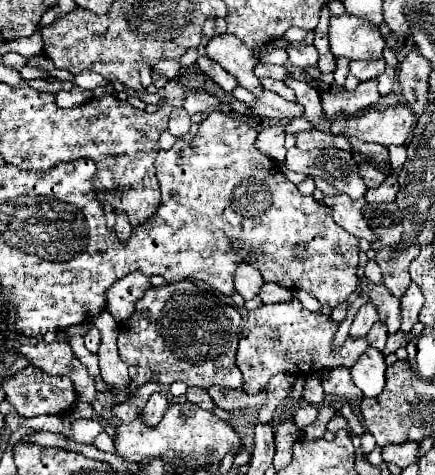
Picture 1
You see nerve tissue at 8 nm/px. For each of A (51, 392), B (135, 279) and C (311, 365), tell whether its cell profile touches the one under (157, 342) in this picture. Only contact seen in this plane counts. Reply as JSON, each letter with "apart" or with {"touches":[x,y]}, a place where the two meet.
{"A":"apart","B":{"touches":[135,305]},"C":{"touches":[235,357]}}

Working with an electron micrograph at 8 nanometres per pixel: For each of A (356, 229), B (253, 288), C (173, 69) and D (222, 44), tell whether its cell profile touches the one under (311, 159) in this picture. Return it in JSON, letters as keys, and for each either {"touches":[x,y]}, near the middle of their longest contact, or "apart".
{"A":{"touches":[349,195]},"B":"apart","C":"apart","D":"apart"}

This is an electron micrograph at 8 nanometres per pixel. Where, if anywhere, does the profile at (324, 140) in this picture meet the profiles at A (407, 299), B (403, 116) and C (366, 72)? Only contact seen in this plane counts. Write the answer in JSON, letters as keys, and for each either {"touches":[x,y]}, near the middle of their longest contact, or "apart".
{"A":"apart","B":{"touches":[338,133]},"C":"apart"}

